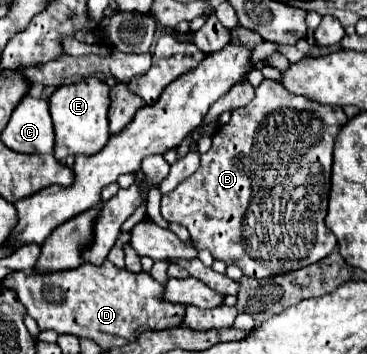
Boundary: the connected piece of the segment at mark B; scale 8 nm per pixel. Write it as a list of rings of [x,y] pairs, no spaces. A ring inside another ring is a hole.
[[[264,79],[252,103],[232,111],[230,123],[214,133],[212,147],[202,155],[198,171],[172,193],[162,195],[162,217],[184,225],[198,249],[208,249],[214,259],[238,265],[246,275],[254,275],[256,279],[296,271],[324,259],[336,247],[336,237],[324,225],[324,217],[328,209],[332,149],[346,121],[348,117],[340,107],[320,105],[288,93],[278,81]]]

